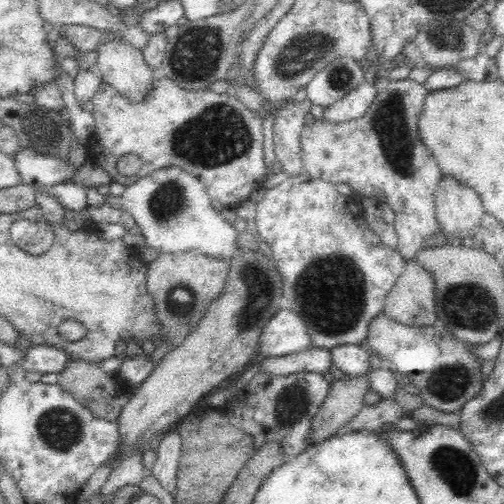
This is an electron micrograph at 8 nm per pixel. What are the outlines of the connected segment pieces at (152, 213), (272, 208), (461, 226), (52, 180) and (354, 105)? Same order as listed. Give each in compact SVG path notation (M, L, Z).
M166 167L155 169L152 174L143 176L140 180L126 187L125 205L123 210L132 215L135 224L140 226L145 237L145 244L160 251L160 253L185 253L190 249L198 249L210 257L222 257L231 259L231 256L239 249L236 243L238 231L224 220L222 213L211 205L210 197L204 185L189 172L180 167Z
M306 172L290 175L280 184L264 190L263 196L255 202L256 228L266 244L272 249L272 258L277 264L282 278L283 297L288 301L290 309L304 322L306 329L308 329L308 337L310 337L312 347L325 347L326 349L330 349L331 347L344 344L356 344L361 346L363 343L368 343L367 337L370 324L378 314L383 312L386 294L393 289L397 278L401 275L405 267L406 260L401 255L401 252L398 249L391 249L387 245L384 245L378 235L368 227L364 218L364 211L367 207L368 205L360 206L360 204L356 204L352 198L338 193L338 191L336 191L336 185L326 182L325 180L320 180L319 178L314 178Z
M444 176L438 182L433 205L441 232L458 242L473 237L485 213L480 197L470 186L458 184L456 178Z
M21 147L14 156L15 167L22 183L33 187L54 186L74 178L76 167L70 159L43 155Z
M374 80L364 81L353 91L347 92L346 96L329 107L324 108L322 119L332 123L349 121L360 118L366 109L374 103L380 88L374 85Z

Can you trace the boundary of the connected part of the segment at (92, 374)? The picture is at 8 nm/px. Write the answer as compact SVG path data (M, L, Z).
M76 358L58 375L57 384L86 405L96 416L114 421L123 399L116 387L116 378L100 369L100 365Z

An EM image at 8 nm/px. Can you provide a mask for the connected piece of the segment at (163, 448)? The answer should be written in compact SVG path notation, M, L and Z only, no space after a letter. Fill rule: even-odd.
M176 426L163 435L160 438L152 474L164 490L173 493L177 489L176 473L181 457L181 435Z

